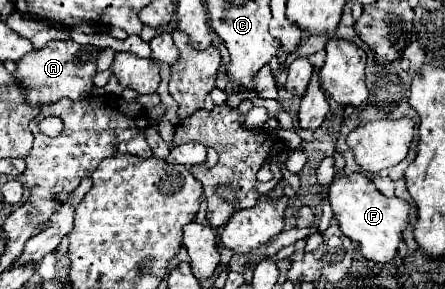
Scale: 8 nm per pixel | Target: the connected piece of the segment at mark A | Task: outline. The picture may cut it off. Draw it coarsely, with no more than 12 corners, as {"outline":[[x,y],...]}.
{"outline":[[50,41],[18,61],[28,103],[86,99],[98,51]]}

